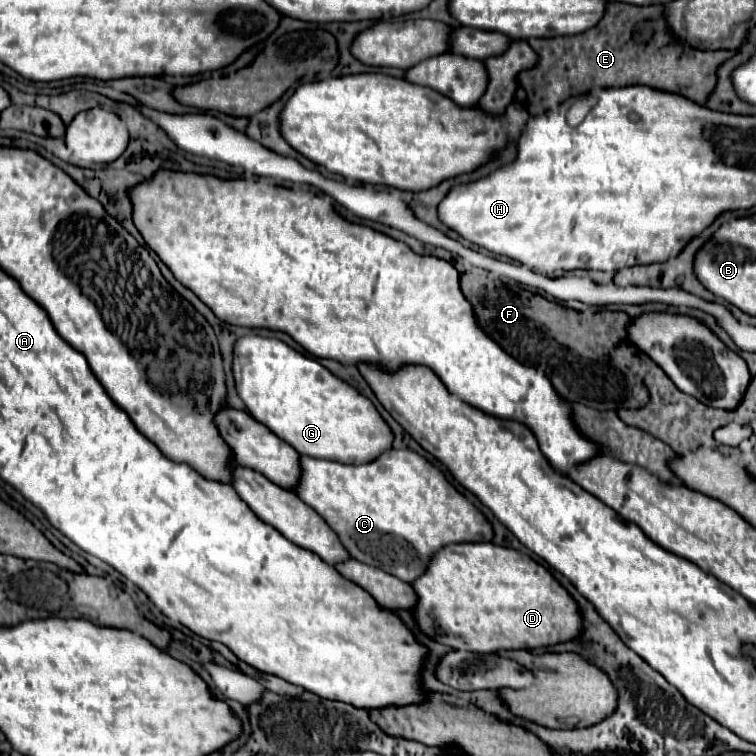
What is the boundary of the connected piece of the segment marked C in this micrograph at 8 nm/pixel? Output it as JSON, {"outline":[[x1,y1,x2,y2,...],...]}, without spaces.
{"outline":[[393,448,387,454,381,454,375,462,361,466,301,456,301,468,303,478,295,494,325,518,325,522,339,534,349,554,363,564,387,570,389,574,397,576,407,584,425,574,427,564,431,564,433,556,443,546,493,540,493,526,483,516,483,512,475,504,471,504,461,492,457,492,437,466,433,466,413,450]]}

